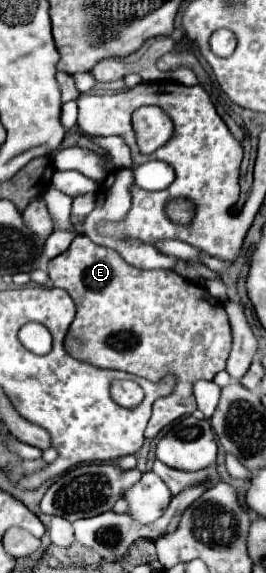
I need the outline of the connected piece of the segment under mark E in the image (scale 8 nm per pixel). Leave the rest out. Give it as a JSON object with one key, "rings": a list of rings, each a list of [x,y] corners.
{"rings":[[[76,236],[66,252],[52,258],[48,264],[50,280],[56,288],[66,290],[76,302],[78,314],[68,330],[66,352],[76,360],[88,360],[98,368],[124,370],[146,380],[158,380],[166,374],[176,374],[176,388],[170,396],[160,398],[152,406],[152,418],[146,428],[146,438],[154,438],[172,420],[192,414],[196,410],[196,400],[192,394],[192,384],[196,380],[212,380],[220,370],[226,368],[226,358],[232,344],[230,324],[224,304],[208,294],[204,286],[198,286],[174,270],[140,270],[126,264],[118,252],[90,242],[88,236]]]}

